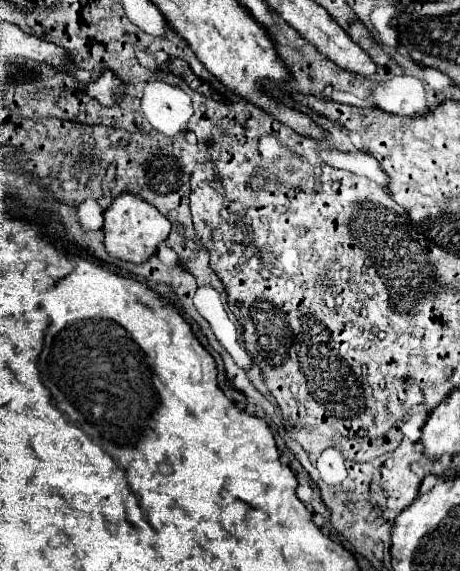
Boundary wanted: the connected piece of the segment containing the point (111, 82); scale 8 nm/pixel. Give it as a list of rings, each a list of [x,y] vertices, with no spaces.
[[[105,71],[95,83],[87,83],[85,93],[93,99],[97,99],[101,105],[113,105],[115,99],[119,99],[125,91],[125,83],[119,81],[111,71]]]

